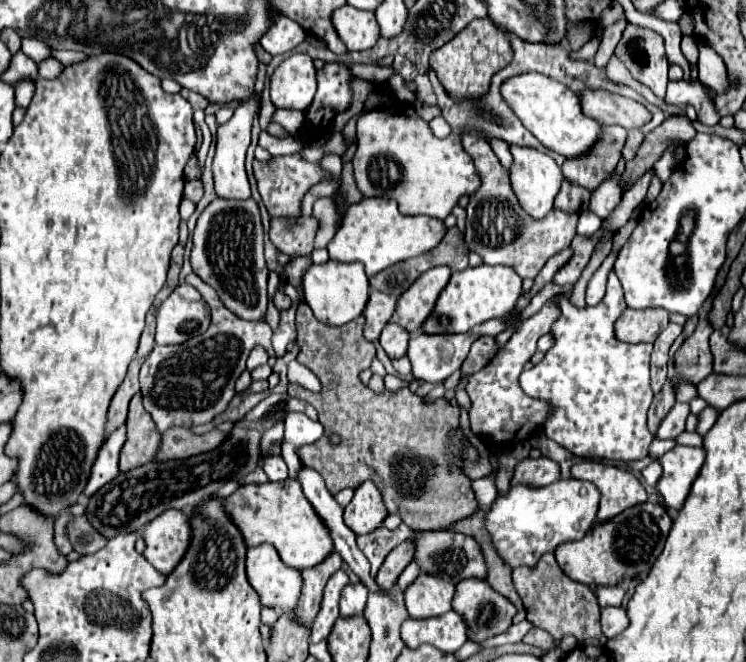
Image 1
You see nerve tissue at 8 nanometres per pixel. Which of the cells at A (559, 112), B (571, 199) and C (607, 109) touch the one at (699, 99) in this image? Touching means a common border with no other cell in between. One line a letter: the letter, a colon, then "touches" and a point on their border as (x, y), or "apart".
A: apart
B: apart
C: apart

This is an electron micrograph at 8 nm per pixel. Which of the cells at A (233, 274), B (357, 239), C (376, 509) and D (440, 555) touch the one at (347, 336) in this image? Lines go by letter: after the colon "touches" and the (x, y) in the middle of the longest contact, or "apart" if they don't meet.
A: apart
B: apart
C: touches (379, 491)
D: touches (428, 530)

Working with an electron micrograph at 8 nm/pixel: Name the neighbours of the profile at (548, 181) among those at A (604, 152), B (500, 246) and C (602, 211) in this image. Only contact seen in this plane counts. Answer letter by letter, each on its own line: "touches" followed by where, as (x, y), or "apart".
A: touches (562, 173)
B: touches (521, 205)
C: apart

